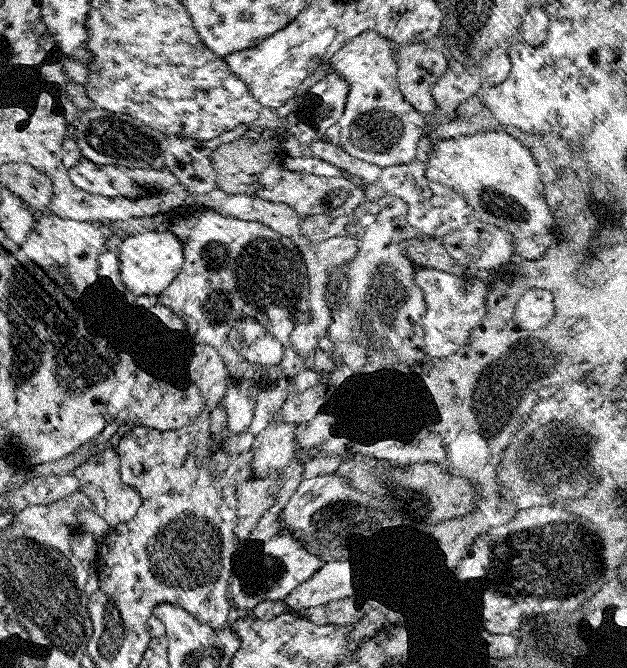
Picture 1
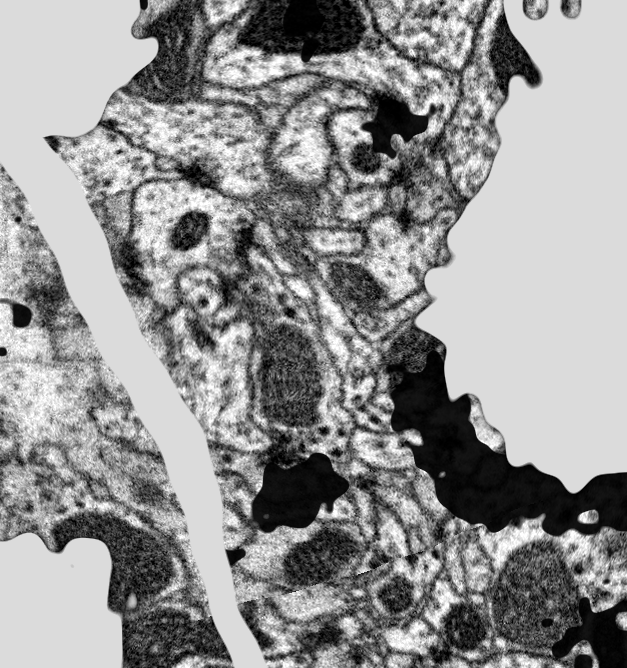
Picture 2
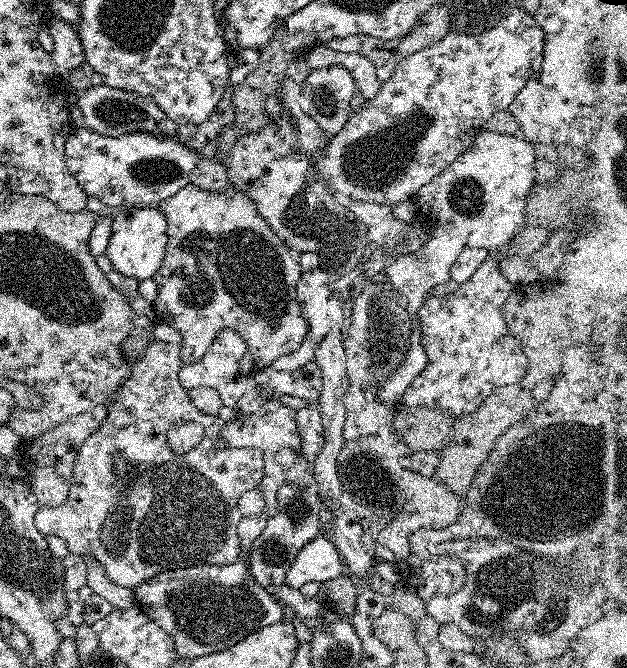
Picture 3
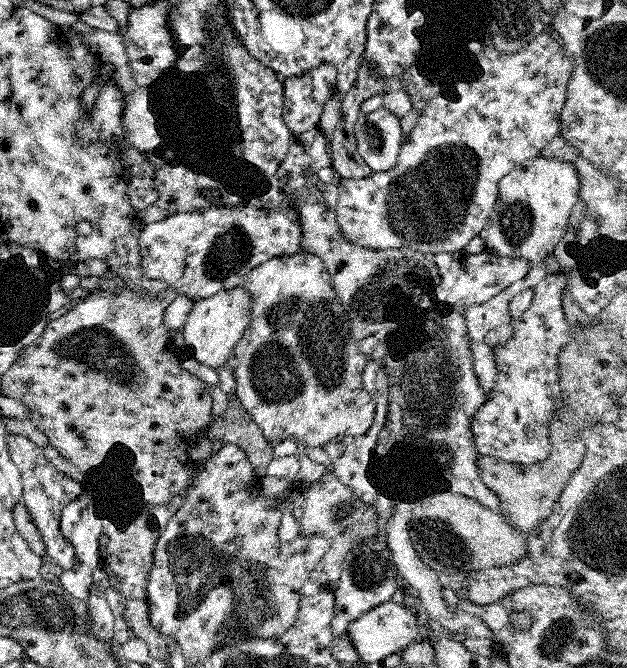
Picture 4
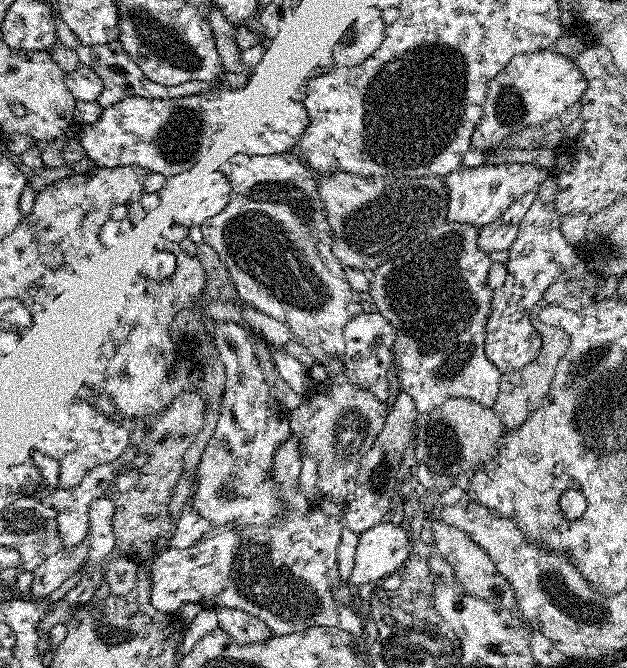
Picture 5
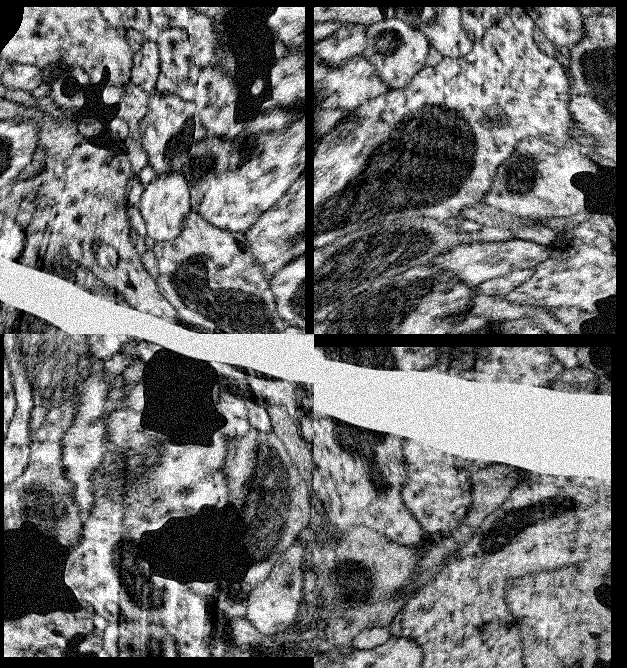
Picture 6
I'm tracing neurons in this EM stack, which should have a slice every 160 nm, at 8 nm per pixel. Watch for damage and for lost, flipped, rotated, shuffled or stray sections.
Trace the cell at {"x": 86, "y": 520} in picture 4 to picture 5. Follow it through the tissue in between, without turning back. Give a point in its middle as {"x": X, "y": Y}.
{"x": 71, "y": 504}

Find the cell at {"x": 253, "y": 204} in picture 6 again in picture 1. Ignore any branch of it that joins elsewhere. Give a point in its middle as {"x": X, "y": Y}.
{"x": 117, "y": 181}

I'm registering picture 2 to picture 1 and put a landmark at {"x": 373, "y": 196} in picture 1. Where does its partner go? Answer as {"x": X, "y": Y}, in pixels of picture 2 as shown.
{"x": 303, "y": 263}

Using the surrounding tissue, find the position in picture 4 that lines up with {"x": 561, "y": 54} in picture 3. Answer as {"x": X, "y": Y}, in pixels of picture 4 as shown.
{"x": 597, "y": 81}

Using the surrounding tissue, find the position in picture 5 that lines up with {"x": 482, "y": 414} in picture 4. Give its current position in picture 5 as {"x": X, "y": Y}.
{"x": 486, "y": 323}

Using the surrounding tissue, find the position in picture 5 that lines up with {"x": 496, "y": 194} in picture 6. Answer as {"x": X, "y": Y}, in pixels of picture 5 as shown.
{"x": 489, "y": 117}

